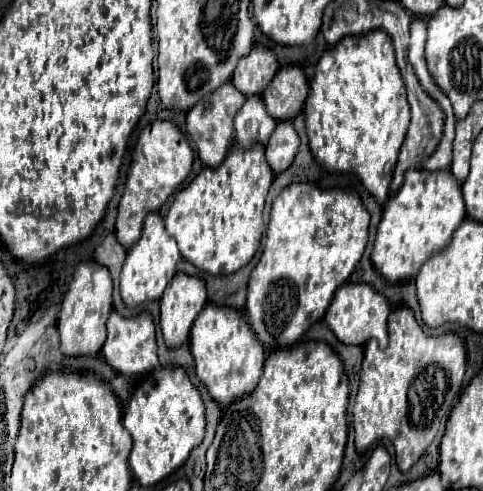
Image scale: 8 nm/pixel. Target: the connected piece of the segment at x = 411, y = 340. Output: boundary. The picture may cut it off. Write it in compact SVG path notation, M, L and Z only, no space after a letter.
M410 308L394 310L388 318L388 346L380 350L374 340L364 346L360 388L352 412L356 450L364 452L374 440L390 438L396 446L398 468L408 472L448 420L462 390L464 370L466 348L458 334L428 336L414 320Z

